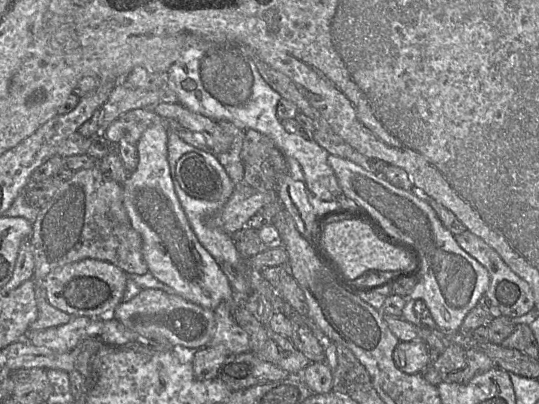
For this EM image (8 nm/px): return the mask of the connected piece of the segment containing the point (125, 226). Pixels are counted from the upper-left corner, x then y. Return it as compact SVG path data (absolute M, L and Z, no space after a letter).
M98 166L75 171L71 179L63 181L54 197L40 209L33 223L31 243L35 263L32 280L35 287L42 285L45 277L54 269L87 258L107 261L127 275L143 275L149 271L142 254L141 235L132 227L124 207L122 185L106 178Z

